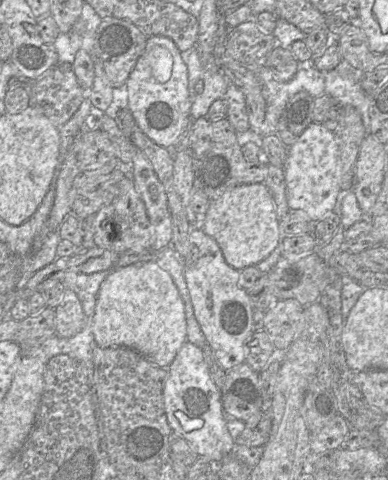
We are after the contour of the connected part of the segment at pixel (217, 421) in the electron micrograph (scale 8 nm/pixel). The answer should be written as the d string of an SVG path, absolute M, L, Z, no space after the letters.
M189 341L181 346L168 367L163 399L172 431L181 435L200 458L219 463L226 457L234 455L236 441L228 431L221 393L210 375L203 349Z

